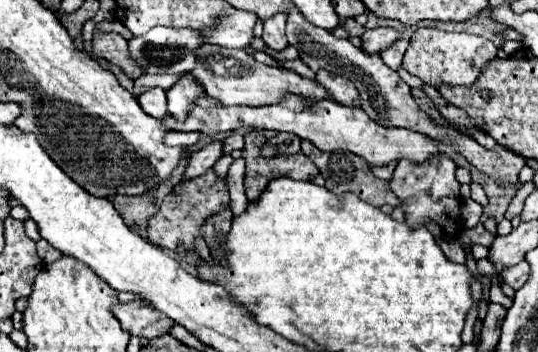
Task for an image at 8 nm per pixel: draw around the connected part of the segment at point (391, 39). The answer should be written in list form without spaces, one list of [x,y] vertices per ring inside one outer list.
[[[375,27],[375,29],[367,29],[361,35],[361,47],[367,55],[377,55],[383,49],[389,49],[395,45],[395,41],[399,39],[399,31],[391,29],[391,27]]]

